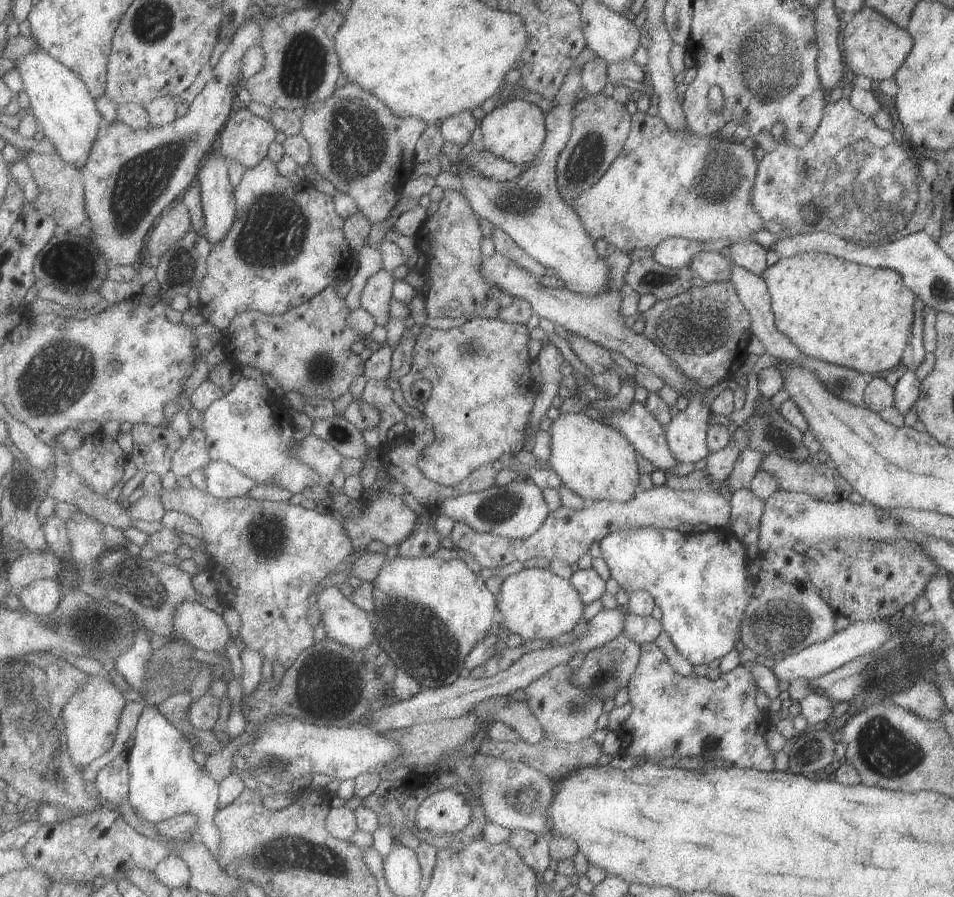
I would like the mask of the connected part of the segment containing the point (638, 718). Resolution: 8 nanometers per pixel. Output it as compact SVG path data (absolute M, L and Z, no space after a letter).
M655 642L641 643L640 655L634 673L626 684L628 701L632 704L629 716L622 722L616 736L622 756L649 756L647 762L657 762L667 756L699 756L707 760L723 759L735 767L755 770L773 770L773 752L765 745L765 733L771 725L767 711L755 705L755 681L747 665L739 664L729 672L720 673L715 680L701 675L677 674L663 651Z

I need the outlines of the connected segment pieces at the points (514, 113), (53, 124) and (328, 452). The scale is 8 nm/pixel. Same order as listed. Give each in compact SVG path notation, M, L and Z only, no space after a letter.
M512 99L506 105L494 108L484 115L480 124L483 132L480 144L495 156L507 159L515 165L529 164L537 156L545 140L545 120L545 115L535 103Z
M43 47L19 61L16 68L23 80L23 89L30 96L30 111L37 117L38 127L67 162L85 166L104 124L90 87L74 70L53 58Z
M306 433L300 446L293 442L291 446L296 453L303 459L303 462L309 463L315 467L322 476L322 484L326 486L335 478L335 474L340 472L341 464L345 457L330 443L317 435Z

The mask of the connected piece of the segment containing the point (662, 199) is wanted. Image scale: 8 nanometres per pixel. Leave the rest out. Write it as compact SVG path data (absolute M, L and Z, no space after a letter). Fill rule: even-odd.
M637 112L630 116L630 129L621 147L617 158L611 162L605 174L586 191L579 193L574 200L574 211L577 213L583 228L593 241L602 239L607 244L613 244L617 249L624 253L634 248L645 248L653 250L655 245L666 238L681 237L690 241L714 241L715 239L724 238L725 241L734 243L735 241L752 240L751 234L755 231L763 230L763 223L758 214L752 209L749 202L749 191L752 187L752 180L755 176L756 164L758 158L754 153L754 149L748 150L747 146L743 146L743 141L734 141L730 138L723 142L723 139L714 136L698 137L691 133L687 128L685 131L670 131L666 122L658 115L650 116L645 112Z

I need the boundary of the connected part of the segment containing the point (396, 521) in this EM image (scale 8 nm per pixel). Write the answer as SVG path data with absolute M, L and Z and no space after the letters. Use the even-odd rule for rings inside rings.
M373 490L370 494L372 501L363 503L364 511L359 517L348 518L333 511L333 514L345 523L346 532L353 542L354 552L359 552L359 550L365 551L373 540L381 541L387 547L393 546L395 543L398 543L398 546L400 546L411 533L414 533L418 526L418 514L405 504L402 495L390 494L380 490Z

